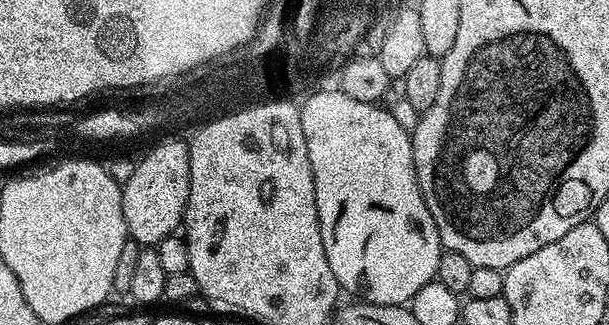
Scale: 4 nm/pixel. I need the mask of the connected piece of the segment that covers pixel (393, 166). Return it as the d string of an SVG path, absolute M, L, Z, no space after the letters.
M334 88L334 90L321 90L318 94L313 94L309 99L306 100L305 106L300 107L301 112L301 123L303 124L303 136L307 140L307 156L311 160L311 172L313 173L313 179L315 180L315 208L317 209L317 223L319 224L319 232L323 236L323 252L327 252L327 264L331 264L331 272L335 272L335 280L337 281L338 287L342 291L350 290L353 296L358 299L374 302L377 305L397 305L404 306L412 303L415 292L419 292L419 288L423 288L423 284L434 281L437 277L437 269L439 268L439 256L443 249L441 244L441 237L439 232L435 228L435 220L431 216L431 212L427 208L427 204L423 200L423 192L419 188L419 180L417 179L417 169L415 168L415 160L413 159L413 140L410 131L405 130L405 126L392 114L389 110L384 110L384 105L374 104L371 102L361 103L359 100L352 99L351 96L344 93L340 88Z

